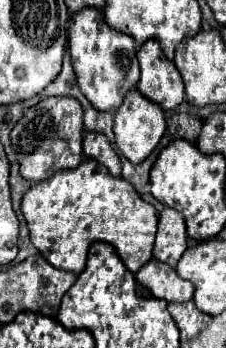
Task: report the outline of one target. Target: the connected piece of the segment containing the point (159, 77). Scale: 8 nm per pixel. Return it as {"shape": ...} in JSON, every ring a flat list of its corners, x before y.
{"shape":[[154,39,146,41,136,57,140,63,138,91,164,111,176,109,184,101,184,83,172,61,164,57,160,43]]}

